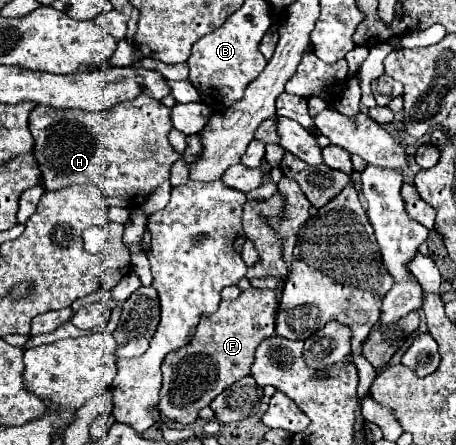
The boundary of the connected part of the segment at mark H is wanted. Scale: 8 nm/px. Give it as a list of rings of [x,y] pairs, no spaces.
[[[138,95],[104,113],[36,105],[30,113],[30,131],[36,141],[34,157],[42,173],[42,185],[56,191],[76,183],[92,183],[100,187],[106,205],[140,207],[148,193],[170,179],[172,163],[182,157],[168,143],[168,133],[174,127],[170,111],[148,95]]]

